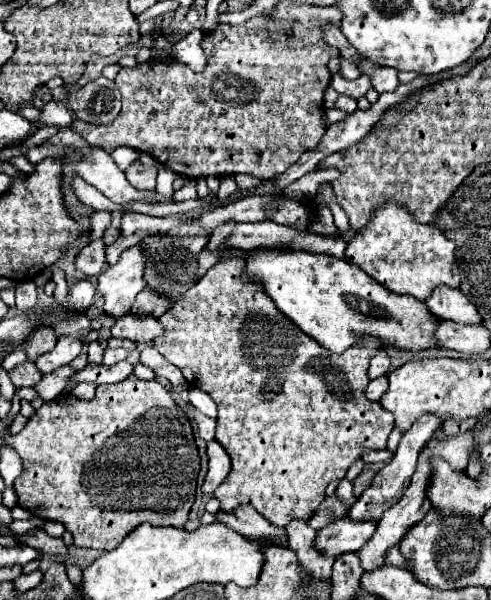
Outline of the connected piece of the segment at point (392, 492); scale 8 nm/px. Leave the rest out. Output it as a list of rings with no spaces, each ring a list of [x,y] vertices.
[[[424,414],[422,418],[418,418],[414,422],[414,426],[402,436],[402,440],[398,444],[398,450],[394,452],[392,460],[374,476],[370,488],[366,488],[364,494],[360,496],[360,500],[348,510],[348,518],[352,518],[354,522],[378,522],[382,518],[382,514],[402,498],[402,494],[408,488],[410,478],[412,478],[414,470],[416,470],[418,454],[424,448],[424,444],[432,438],[432,434],[434,434],[434,430],[438,426],[440,426],[440,420],[434,414]]]

